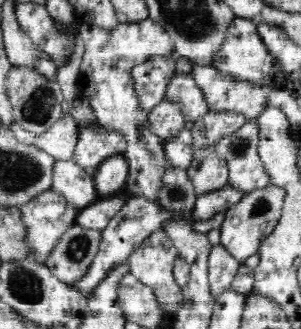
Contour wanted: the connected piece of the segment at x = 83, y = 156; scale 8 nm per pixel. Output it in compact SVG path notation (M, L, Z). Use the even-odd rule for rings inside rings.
M97 121L78 124L78 138L73 159L91 172L112 156L124 155L128 148L126 133L105 128Z

